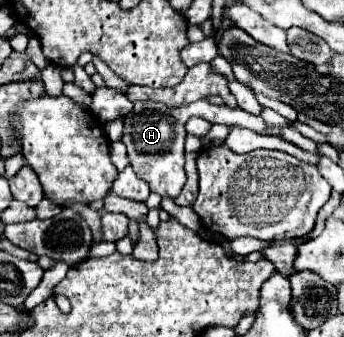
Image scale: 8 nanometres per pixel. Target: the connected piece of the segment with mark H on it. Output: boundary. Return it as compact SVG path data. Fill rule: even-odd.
M204 99L190 103L186 107L178 107L178 109L168 109L162 103L136 103L132 117L124 119L124 145L128 147L128 157L130 157L130 165L136 171L136 175L140 179L144 179L150 189L154 193L158 193L160 197L170 197L176 199L186 183L186 175L184 175L184 123L196 115L196 113L214 113L214 123L220 125L240 125L246 129L252 129L256 133L264 133L268 127L262 121L260 115L250 115L244 113L242 109L230 109L226 105L210 105Z

